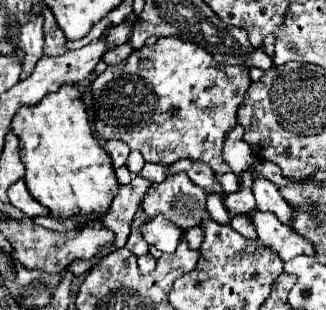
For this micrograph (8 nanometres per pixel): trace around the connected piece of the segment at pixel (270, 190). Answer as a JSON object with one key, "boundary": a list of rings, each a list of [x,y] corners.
{"boundary":[[[249,168],[249,172],[253,176],[253,194],[255,194],[255,200],[257,200],[257,210],[273,212],[283,224],[291,224],[293,210],[283,200],[283,196],[279,194],[279,188],[273,182],[269,182],[269,180],[259,178],[253,168]]]}

